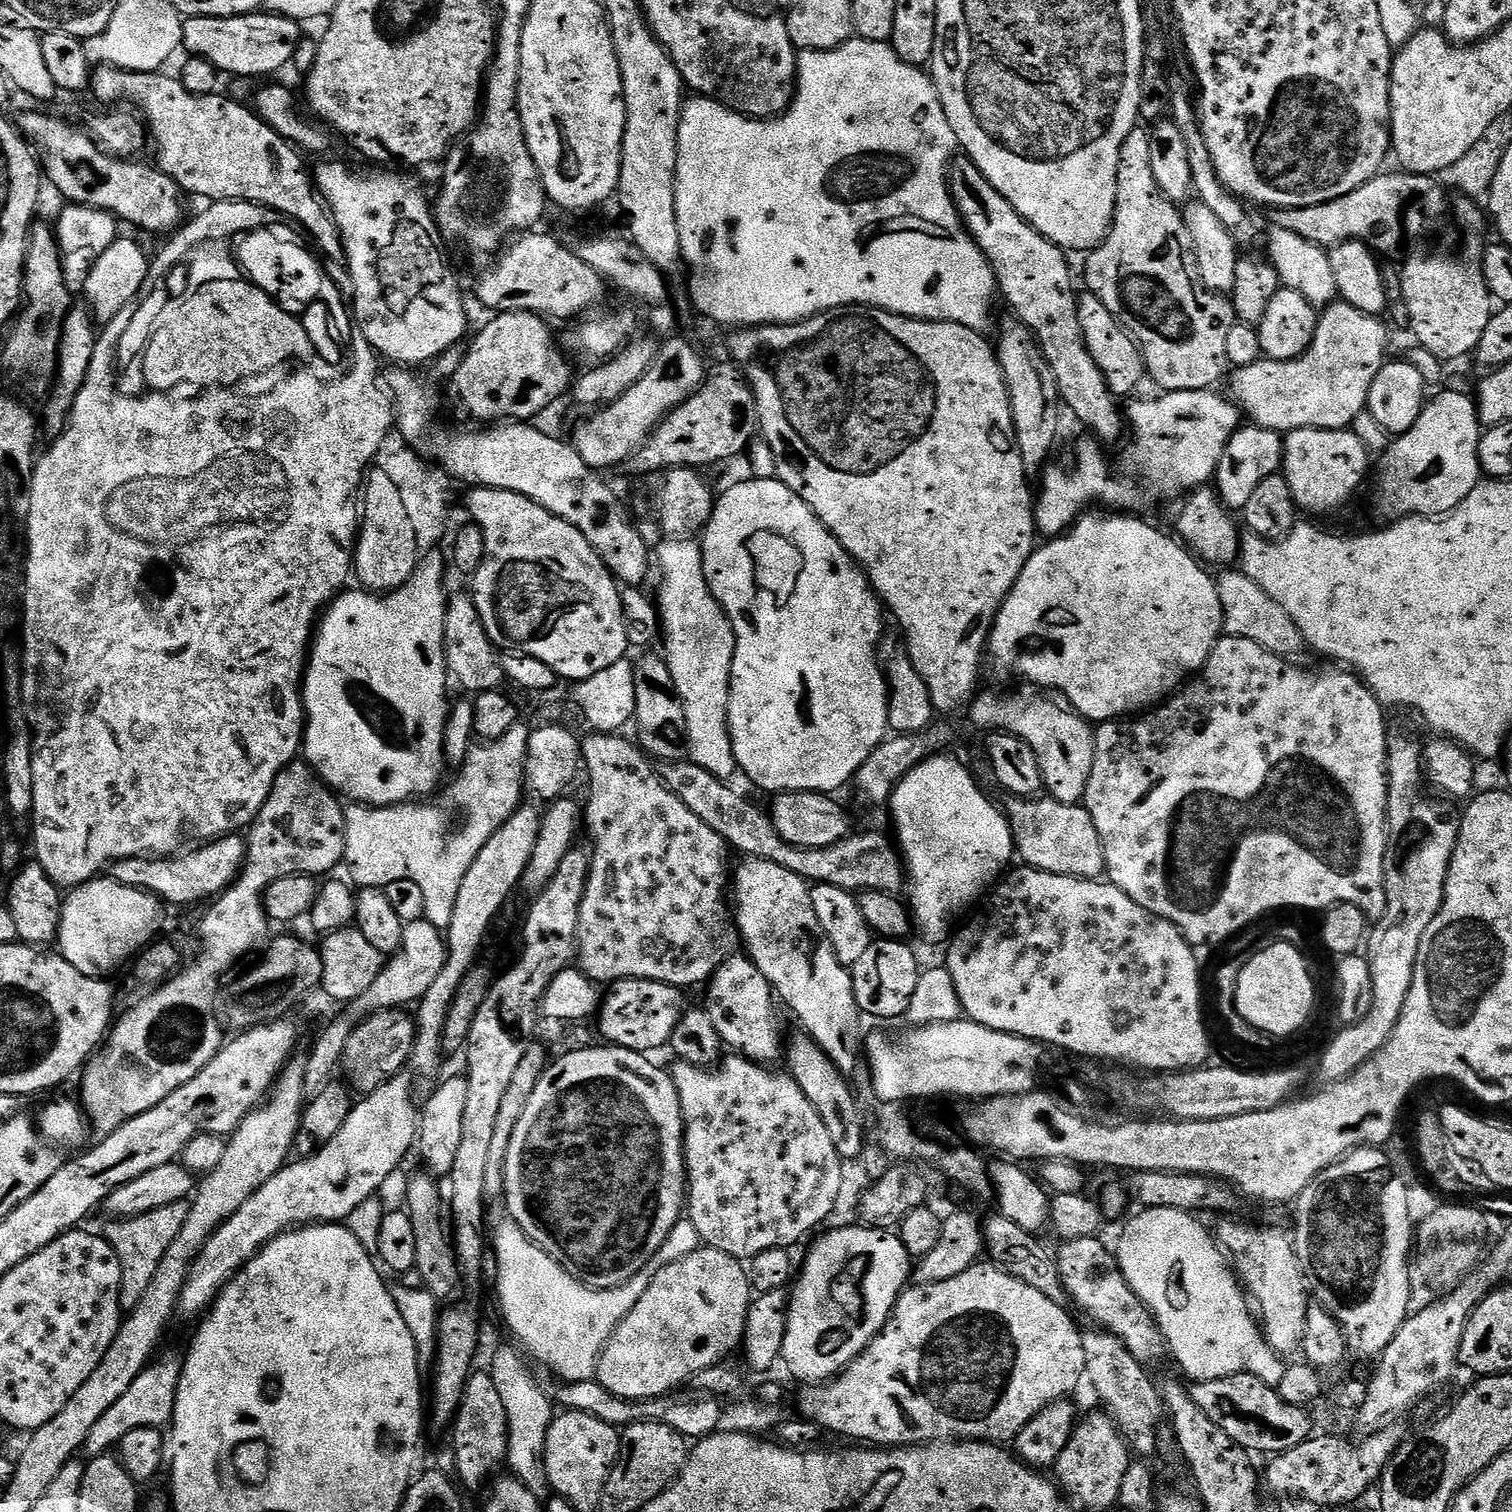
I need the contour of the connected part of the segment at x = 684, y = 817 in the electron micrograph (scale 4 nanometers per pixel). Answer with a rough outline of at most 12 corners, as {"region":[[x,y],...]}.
{"region":[[580,740],[578,967],[707,985],[730,849],[639,743]]}

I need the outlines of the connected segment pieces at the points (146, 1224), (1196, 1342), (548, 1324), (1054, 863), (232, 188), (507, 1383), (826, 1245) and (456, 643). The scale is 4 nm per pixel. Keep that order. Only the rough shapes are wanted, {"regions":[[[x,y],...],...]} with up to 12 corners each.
{"regions":[[[188,1200],[111,1221],[106,1238],[122,1262],[120,1306],[142,1302]],[[1146,1208],[1114,1244],[1189,1381],[1249,1372],[1266,1341],[1213,1233]],[[682,1218],[622,1286],[578,1282],[512,1219],[496,1300],[561,1381],[582,1383],[658,1270],[702,1247]],[[1012,798],[1006,815],[1029,868],[1105,875],[1094,818],[1080,804]],[[100,66],[90,92],[156,123],[185,194],[344,243],[293,145],[251,107],[161,72]],[[516,1352],[491,1373],[508,1419],[507,1471],[546,1492],[553,1401]],[[836,1228],[799,1265],[782,1364],[840,1375],[910,1284],[887,1228]],[[449,595],[444,649],[468,694],[505,683],[471,595]]]}

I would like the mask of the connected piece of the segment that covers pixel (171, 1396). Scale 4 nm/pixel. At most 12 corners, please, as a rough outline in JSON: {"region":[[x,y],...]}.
{"region":[[162,1356],[94,1422],[89,1457],[171,1425],[182,1360]]}

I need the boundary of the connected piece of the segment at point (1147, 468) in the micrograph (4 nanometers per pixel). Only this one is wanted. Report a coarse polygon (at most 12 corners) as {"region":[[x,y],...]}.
{"region":[[1216,390],[1133,399],[1117,468],[1101,441],[1045,467],[1037,529],[1093,506],[1144,514],[1215,477],[1239,407]]}

